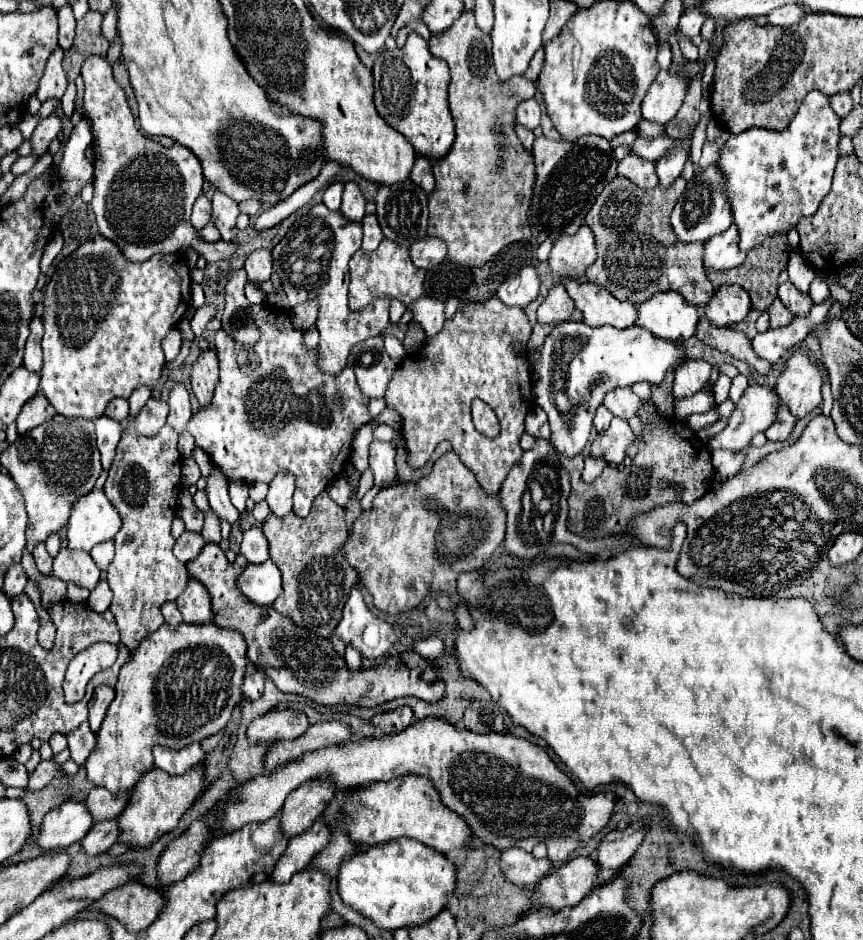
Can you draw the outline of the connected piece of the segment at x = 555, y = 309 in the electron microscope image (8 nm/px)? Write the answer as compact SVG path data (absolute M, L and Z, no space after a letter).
M556 284L548 298L542 302L542 306L538 308L538 322L540 324L560 324L564 320L568 320L574 312L574 302L570 296L566 296L566 290L562 284Z

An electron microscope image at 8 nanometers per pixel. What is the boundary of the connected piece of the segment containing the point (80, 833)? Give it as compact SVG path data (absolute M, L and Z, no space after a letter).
M68 798L46 814L42 830L38 834L38 844L42 850L66 848L74 842L80 842L92 828L92 824L94 818L84 800Z

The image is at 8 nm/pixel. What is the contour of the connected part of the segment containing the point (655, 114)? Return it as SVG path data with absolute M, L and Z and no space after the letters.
M660 70L642 100L642 118L658 124L668 124L680 110L686 96L686 80L668 70Z

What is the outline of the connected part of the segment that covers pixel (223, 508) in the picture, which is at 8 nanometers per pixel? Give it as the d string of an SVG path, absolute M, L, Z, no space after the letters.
M212 464L212 470L206 480L206 496L212 506L212 510L220 516L226 518L230 524L236 524L240 520L240 512L232 506L230 496L228 496L228 480L222 476L218 466Z

